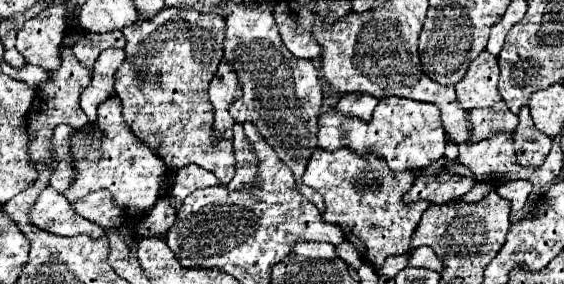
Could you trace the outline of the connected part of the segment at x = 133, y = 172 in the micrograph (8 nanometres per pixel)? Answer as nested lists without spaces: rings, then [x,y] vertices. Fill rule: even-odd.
[[[118,96],[108,98],[108,104],[100,106],[98,118],[88,130],[76,130],[72,134],[70,148],[74,180],[68,186],[68,192],[64,192],[70,204],[76,204],[78,196],[86,196],[92,190],[106,188],[112,192],[114,204],[122,208],[126,220],[140,222],[148,214],[148,210],[152,210],[158,200],[160,180],[164,178],[168,166],[146,144],[140,144],[132,130],[128,130],[128,124],[124,124],[122,118]]]

